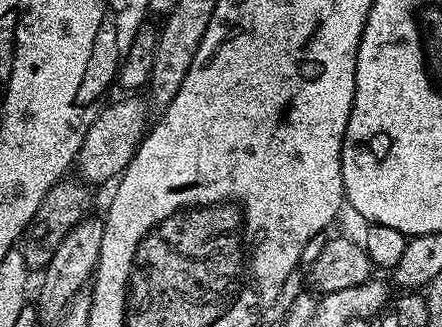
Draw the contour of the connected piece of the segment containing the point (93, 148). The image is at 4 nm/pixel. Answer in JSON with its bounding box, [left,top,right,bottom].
[75,93,151,184]

